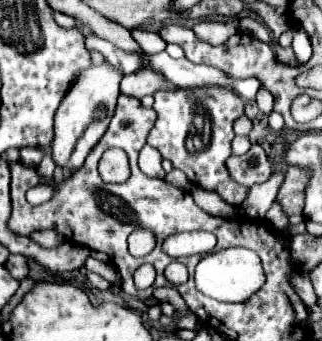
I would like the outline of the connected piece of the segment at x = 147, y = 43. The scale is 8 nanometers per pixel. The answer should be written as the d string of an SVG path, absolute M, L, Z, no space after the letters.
M131 30L135 42L141 46L143 52L147 54L157 54L157 52L163 52L165 50L165 40L155 34L155 32L149 32L149 30Z

